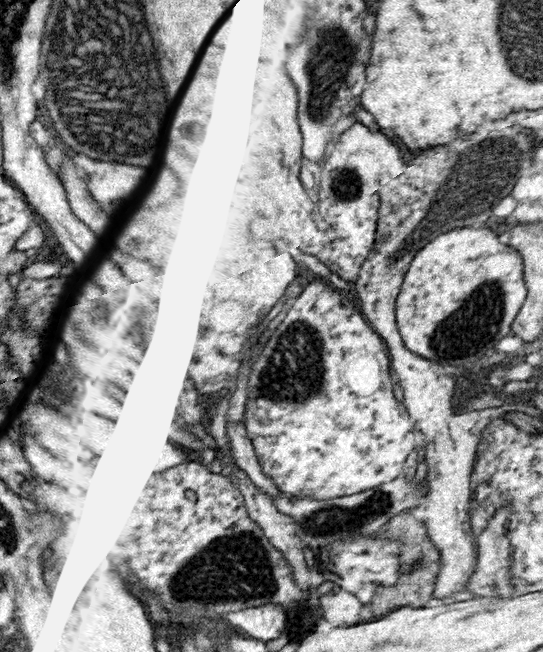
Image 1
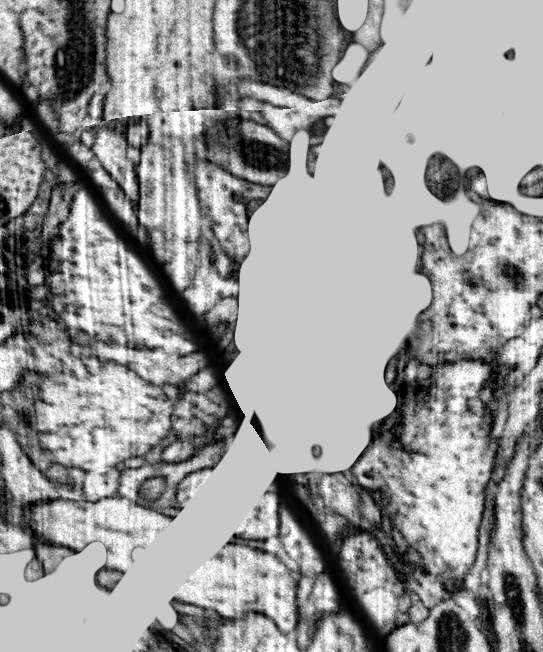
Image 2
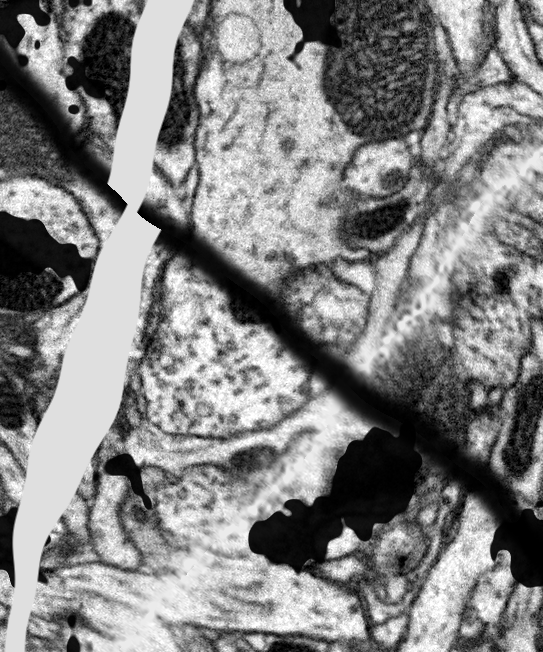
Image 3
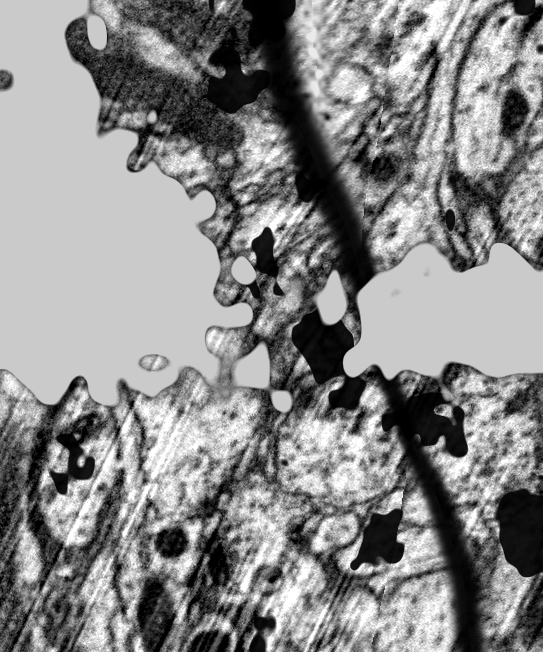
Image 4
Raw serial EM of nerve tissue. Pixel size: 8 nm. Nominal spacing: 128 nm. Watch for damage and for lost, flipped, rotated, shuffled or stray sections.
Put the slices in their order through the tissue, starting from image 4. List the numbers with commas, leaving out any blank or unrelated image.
4, 2, 3, 1

